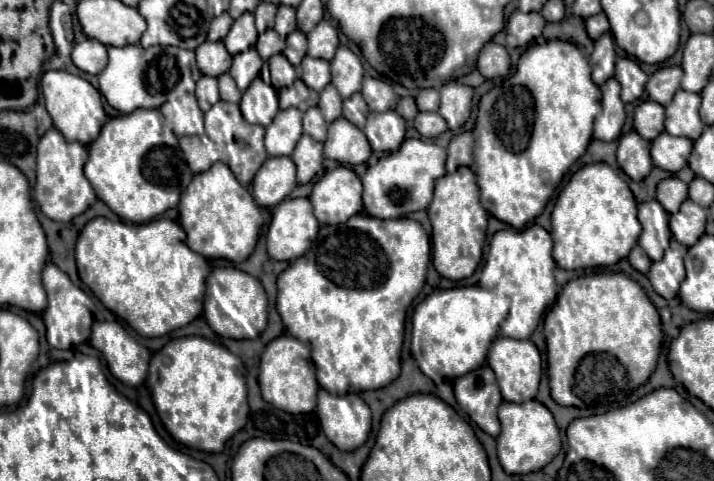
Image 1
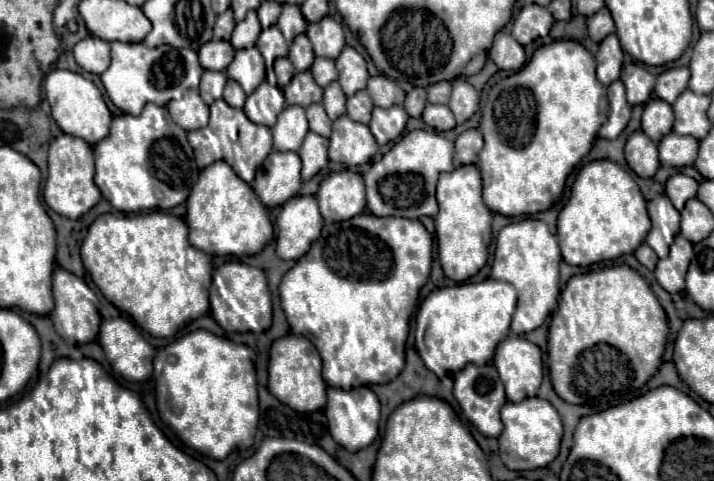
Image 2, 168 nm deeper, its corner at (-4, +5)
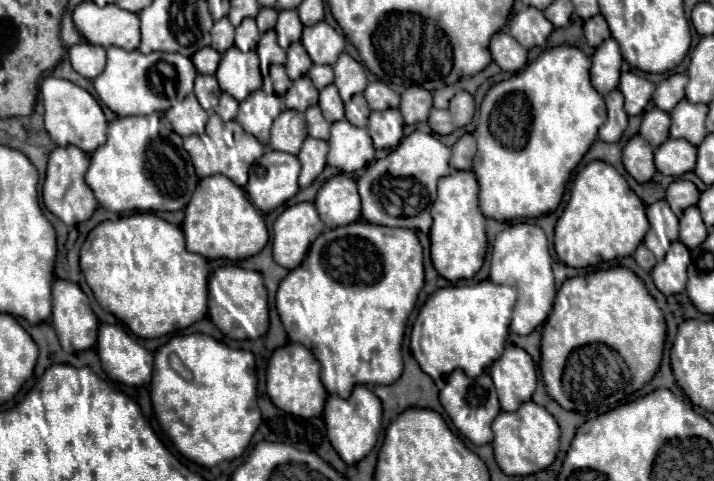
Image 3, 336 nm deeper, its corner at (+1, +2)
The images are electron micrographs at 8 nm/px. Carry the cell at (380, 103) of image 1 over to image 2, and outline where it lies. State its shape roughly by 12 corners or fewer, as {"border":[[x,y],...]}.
{"border":[[384,75],[370,77],[366,91],[376,107],[404,103],[404,91]]}

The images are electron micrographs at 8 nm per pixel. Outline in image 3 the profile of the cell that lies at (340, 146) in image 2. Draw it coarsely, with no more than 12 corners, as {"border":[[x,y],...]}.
{"border":[[331,124],[327,164],[357,172],[375,158],[371,136]]}

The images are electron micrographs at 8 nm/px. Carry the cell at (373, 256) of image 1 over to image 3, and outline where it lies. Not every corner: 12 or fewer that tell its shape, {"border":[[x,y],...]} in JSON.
{"border":[[323,230],[281,280],[327,392],[393,384],[423,288],[415,232]]}

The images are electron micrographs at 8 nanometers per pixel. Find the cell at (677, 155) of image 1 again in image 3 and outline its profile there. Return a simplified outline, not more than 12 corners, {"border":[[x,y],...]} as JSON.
{"border":[[669,138],[655,148],[661,174],[683,176],[695,168],[697,148]]}

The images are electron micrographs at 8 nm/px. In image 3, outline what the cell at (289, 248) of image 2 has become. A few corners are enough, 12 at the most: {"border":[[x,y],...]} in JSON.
{"border":[[313,202],[273,224],[273,260],[297,268],[323,222]]}

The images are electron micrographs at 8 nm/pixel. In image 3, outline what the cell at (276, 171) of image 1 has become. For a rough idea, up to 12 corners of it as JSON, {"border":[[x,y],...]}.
{"border":[[267,148],[245,192],[271,212],[299,192],[297,156]]}

